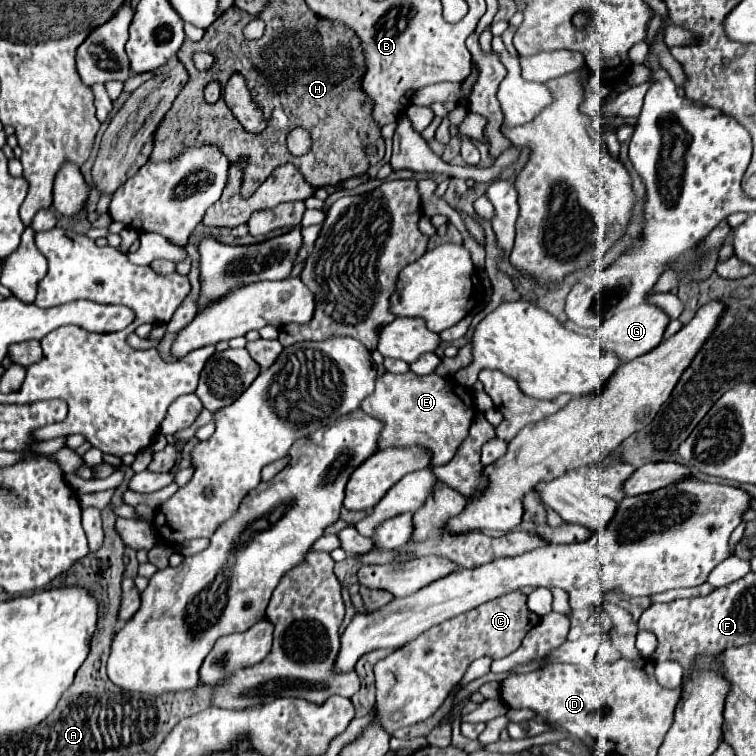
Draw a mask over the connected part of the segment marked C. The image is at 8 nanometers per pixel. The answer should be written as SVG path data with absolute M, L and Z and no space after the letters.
M511 591L485 605L469 611L469 615L457 615L443 621L407 645L395 649L391 655L375 665L377 679L377 713L385 731L395 733L399 727L415 725L431 717L447 699L451 689L459 685L467 667L479 657L503 659L519 649L523 637L541 619L527 607L527 595L523 591Z

